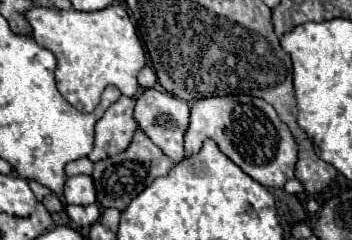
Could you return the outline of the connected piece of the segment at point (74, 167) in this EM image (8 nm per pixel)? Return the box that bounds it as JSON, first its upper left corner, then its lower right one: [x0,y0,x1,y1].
[65,157,93,177]

